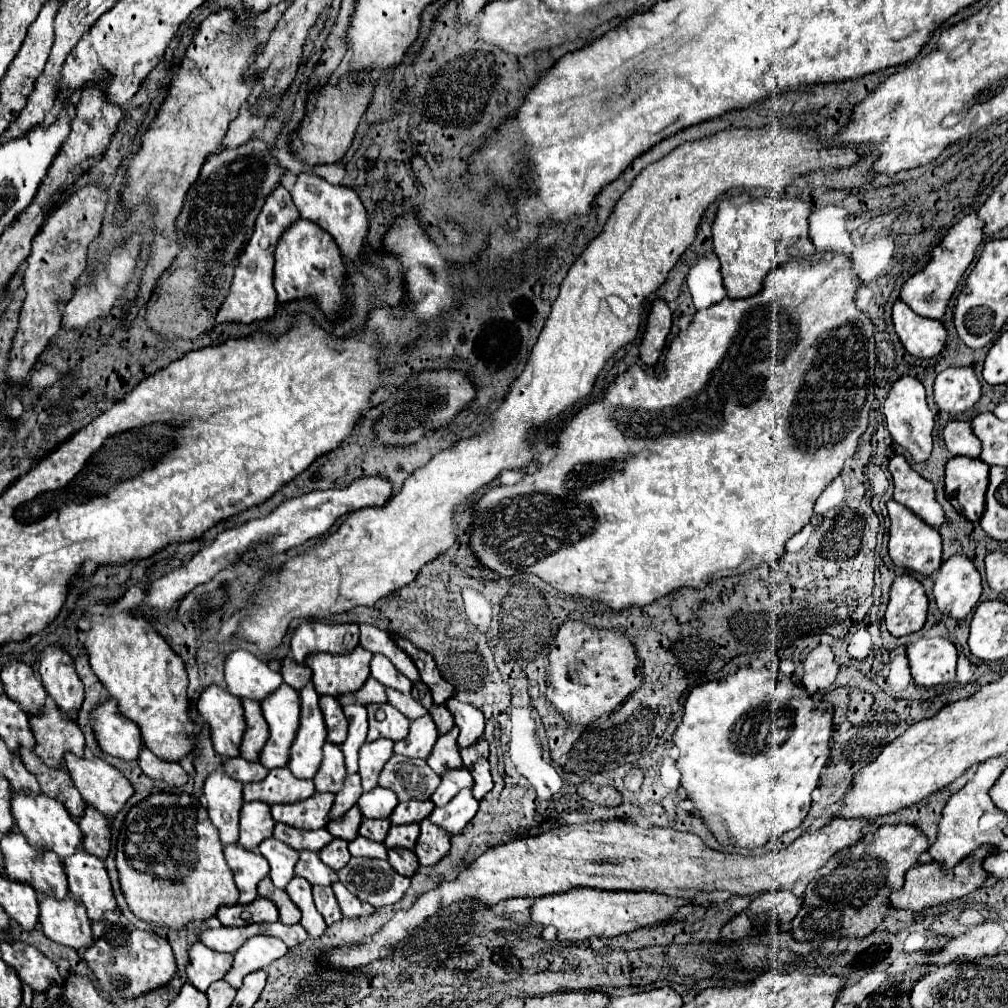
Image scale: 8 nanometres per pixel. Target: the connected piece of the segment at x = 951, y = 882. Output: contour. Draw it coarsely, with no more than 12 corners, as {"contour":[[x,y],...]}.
{"contour":[[981,846],[955,870],[917,864],[891,894],[893,908],[921,912],[963,898],[983,886]]}

